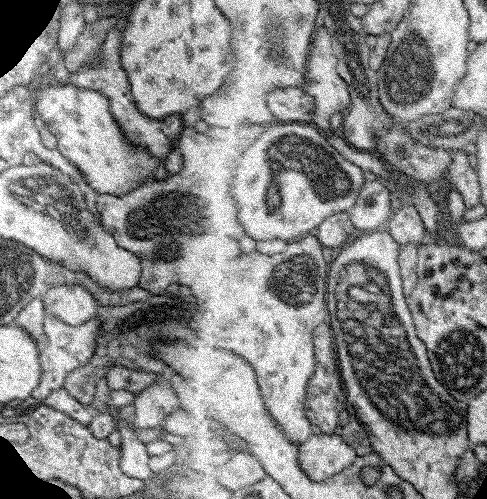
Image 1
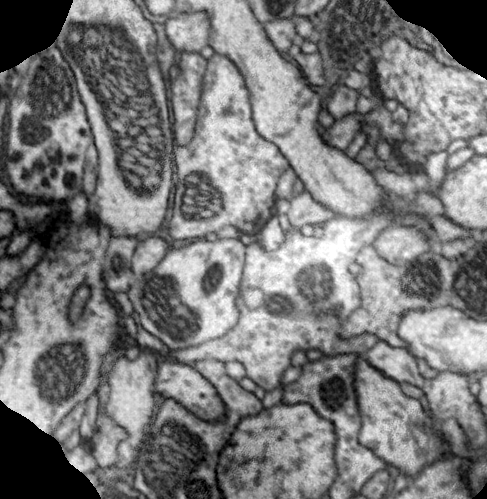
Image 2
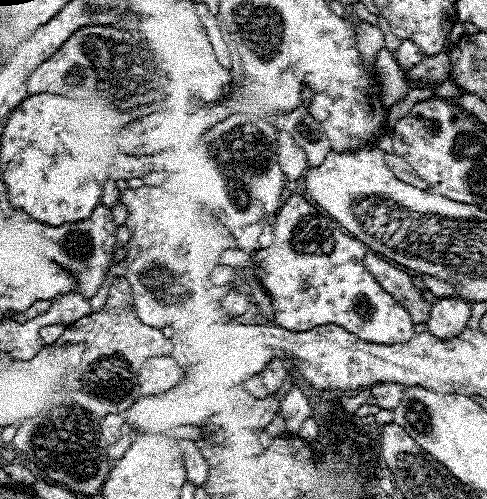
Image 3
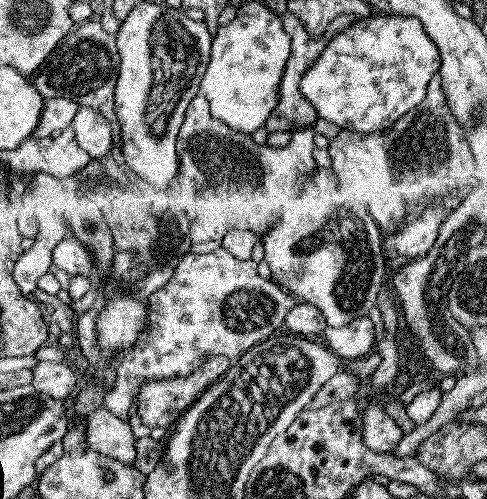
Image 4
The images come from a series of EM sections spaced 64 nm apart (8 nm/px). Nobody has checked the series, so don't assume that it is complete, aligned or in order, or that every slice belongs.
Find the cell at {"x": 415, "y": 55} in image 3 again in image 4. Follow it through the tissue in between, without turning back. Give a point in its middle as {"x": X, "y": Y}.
{"x": 380, "y": 433}

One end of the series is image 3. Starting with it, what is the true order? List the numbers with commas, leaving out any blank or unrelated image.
3, 2, 1, 4

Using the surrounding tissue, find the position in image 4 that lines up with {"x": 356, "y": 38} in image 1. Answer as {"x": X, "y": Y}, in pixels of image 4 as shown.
{"x": 481, "y": 226}

